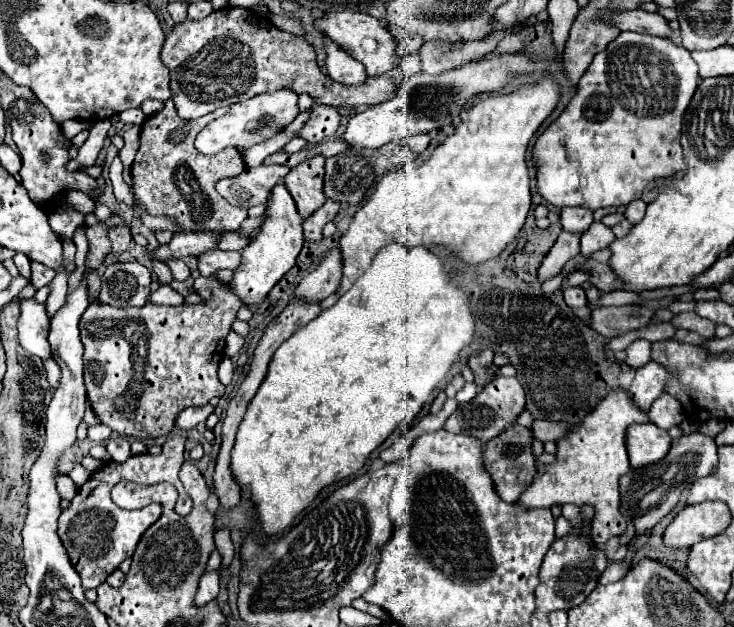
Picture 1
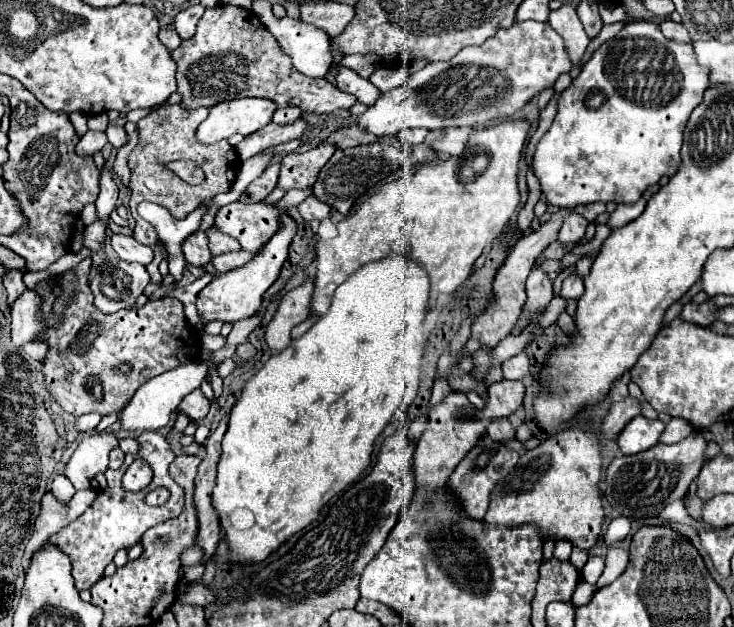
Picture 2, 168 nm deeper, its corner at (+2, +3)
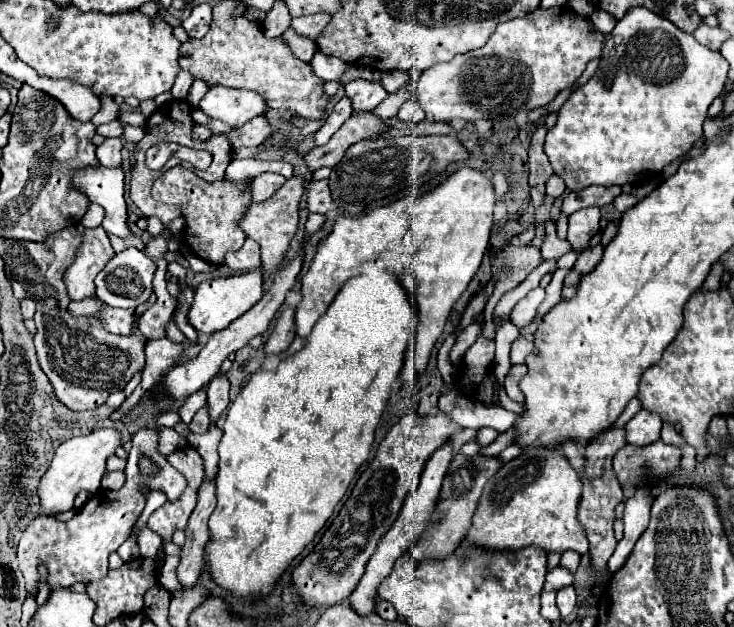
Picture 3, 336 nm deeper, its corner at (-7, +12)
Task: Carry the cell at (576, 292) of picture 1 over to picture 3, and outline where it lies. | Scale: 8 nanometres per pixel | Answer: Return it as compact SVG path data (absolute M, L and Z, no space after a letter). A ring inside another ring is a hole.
M595 246L595 248L591 248L591 250L583 250L579 256L577 256L577 262L575 262L575 270L581 274L581 276L585 276L585 274L589 274L595 266L597 266L597 262L601 260L601 254L603 254L603 248L599 248L599 246Z

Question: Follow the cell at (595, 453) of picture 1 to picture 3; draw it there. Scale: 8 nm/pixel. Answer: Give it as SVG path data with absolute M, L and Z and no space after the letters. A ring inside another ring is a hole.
M527 446L517 458L503 464L503 468L487 482L473 526L463 540L493 550L541 546L545 552L575 550L585 554L589 544L583 524L579 524L581 496L581 476L559 448Z

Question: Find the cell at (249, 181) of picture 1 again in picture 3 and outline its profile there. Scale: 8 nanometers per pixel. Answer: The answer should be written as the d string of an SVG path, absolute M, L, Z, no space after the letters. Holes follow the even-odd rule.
M265 172L265 174L259 174L255 180L253 180L253 186L251 186L251 196L253 196L253 202L263 202L267 198L273 196L273 192L285 182L285 178L281 174L275 174L275 172Z

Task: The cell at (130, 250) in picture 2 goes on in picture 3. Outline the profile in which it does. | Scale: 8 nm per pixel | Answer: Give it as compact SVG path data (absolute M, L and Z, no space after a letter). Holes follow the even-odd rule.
M83 168L75 174L73 184L79 188L91 202L97 202L105 208L103 228L119 238L137 238L131 226L127 224L125 216L125 184L123 184L123 170L121 168Z

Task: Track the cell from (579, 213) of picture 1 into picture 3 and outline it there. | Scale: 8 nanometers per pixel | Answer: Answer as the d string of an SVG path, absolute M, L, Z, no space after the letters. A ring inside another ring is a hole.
M585 208L579 212L573 212L569 216L569 236L567 240L573 244L577 252L581 252L591 236L599 232L599 208Z

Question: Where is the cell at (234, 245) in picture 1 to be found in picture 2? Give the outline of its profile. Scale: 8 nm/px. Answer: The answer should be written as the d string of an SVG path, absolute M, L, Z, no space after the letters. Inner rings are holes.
M208 229L206 231L206 235L208 235L208 249L210 249L210 253L212 253L212 257L216 257L216 255L222 255L222 253L228 253L228 251L238 251L238 249L242 249L240 245L238 245L238 241L234 241L232 237L228 237L228 235L224 235L220 229Z

